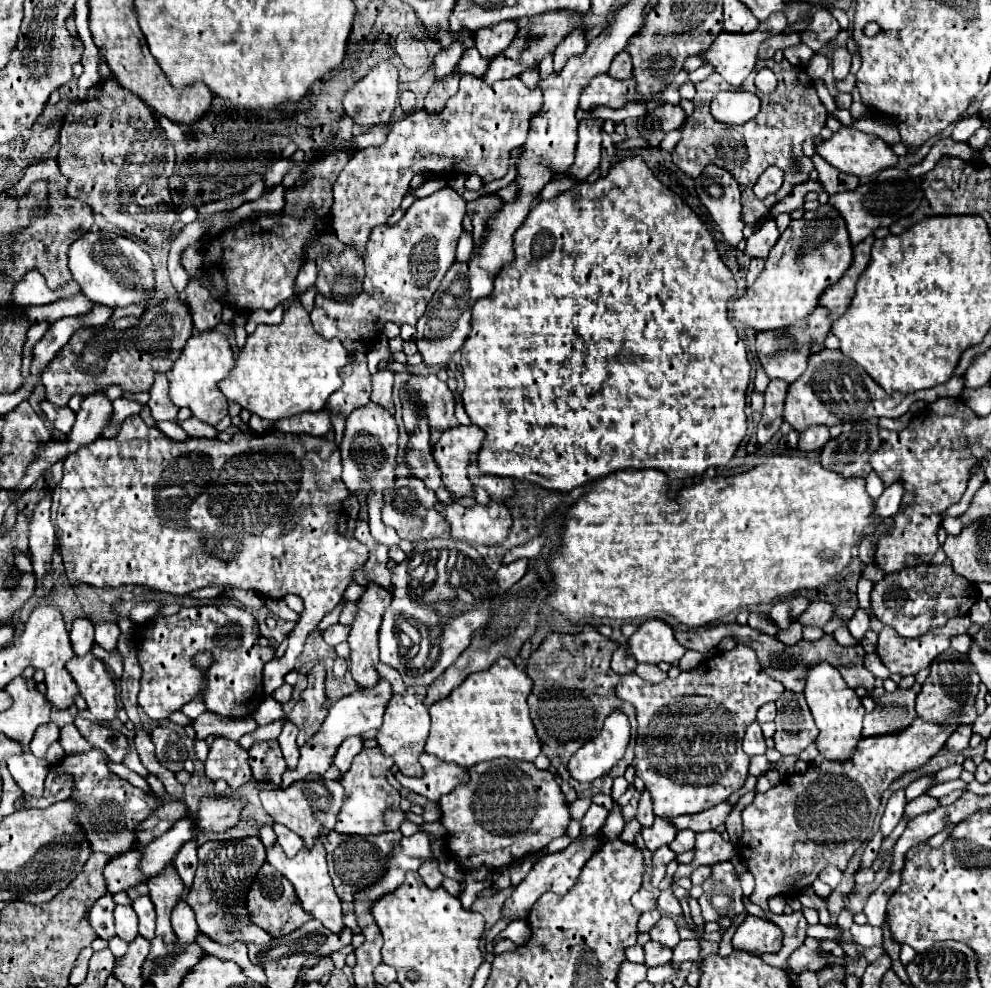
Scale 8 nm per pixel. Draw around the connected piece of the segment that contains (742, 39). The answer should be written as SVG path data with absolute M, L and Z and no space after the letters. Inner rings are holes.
M773 13L771 19L761 22L757 31L749 35L729 35L721 33L709 51L703 57L715 65L717 73L731 85L741 85L749 73L755 69L759 45L771 35L778 35L787 27L787 19L783 13ZM769 27L775 27L771 29Z

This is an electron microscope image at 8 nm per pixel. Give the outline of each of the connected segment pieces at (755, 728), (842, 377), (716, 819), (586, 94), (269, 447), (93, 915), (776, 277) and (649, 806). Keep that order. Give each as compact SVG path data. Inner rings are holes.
M753 721L745 731L743 751L747 755L761 755L761 753L765 753L765 749L767 749L767 745L765 745L765 737L761 733L761 725L757 721Z
M823 349L819 353L813 353L809 357L807 371L789 385L789 393L785 399L785 411L783 419L797 431L805 431L809 425L839 425L841 421L851 419L871 419L871 417L901 417L909 411L911 403L915 399L921 399L925 403L933 403L941 397L959 397L965 387L963 377L953 377L949 383L943 383L941 387L933 387L929 391L917 391L913 395L901 395L893 393L887 395L867 373L863 367L853 363L849 357L845 357L839 349Z
M721 803L717 805L715 809L708 809L703 813L697 813L693 815L681 815L681 819L669 819L679 831L681 829L693 829L695 833L701 833L701 831L715 830L715 827L719 827L721 823L725 823L725 817L727 813L731 813L735 805L729 805L729 803Z
M603 73L603 75L597 75L591 79L589 87L583 89L581 93L581 109L589 111L593 107L613 107L613 109L619 109L621 105L625 105L629 99L643 99L643 95L637 91L637 83L635 79L625 79L625 81L619 81L619 79L613 79L611 75Z
M139 415L127 417L119 431L141 431L139 435L131 437L97 437L95 441L79 447L75 453L71 453L65 459L65 475L61 481L61 501L57 509L57 527L61 529L61 555L67 569L69 581L81 581L93 587L119 587L119 585L147 585L157 591L169 591L173 595L185 595L189 591L211 587L211 585L227 585L233 589L251 589L255 593L261 593L265 599L283 599L287 593L295 593L305 601L305 611L299 619L299 631L293 631L289 635L289 647L283 657L271 659L263 669L263 689L267 695L271 695L275 689L279 689L285 683L285 675L293 671L297 657L303 651L305 639L311 631L317 631L317 623L333 611L333 607L343 597L347 585L353 581L353 575L363 569L367 561L367 547L361 545L357 539L349 541L343 539L335 531L337 513L341 511L341 499L343 489L337 479L341 479L341 461L335 441L325 441L323 437L311 437L311 435L293 435L293 433L281 433L281 431L269 431L259 437L251 437L249 433L237 433L231 441L219 443L219 439L203 439L203 437L191 437L187 441L173 441L165 435L161 435L155 427L147 427Z
M105 893L101 899L97 899L89 911L89 921L93 923L95 933L109 941L113 939L115 933L115 925L113 925L113 909L115 909L115 901L111 893Z
M819 205L815 211L807 211L801 219L793 219L789 227L783 231L781 239L765 259L765 269L757 277L757 281L745 291L743 297L739 297L733 305L733 317L741 323L747 323L755 331L775 331L781 327L787 327L794 322L809 317L809 313L819 305L819 299L827 287L837 283L843 273L851 265L851 243L849 235L845 231L843 219L833 211L829 205Z
M643 791L641 799L639 799L639 811L637 811L637 819L643 827L653 825L653 799L649 795L649 791Z

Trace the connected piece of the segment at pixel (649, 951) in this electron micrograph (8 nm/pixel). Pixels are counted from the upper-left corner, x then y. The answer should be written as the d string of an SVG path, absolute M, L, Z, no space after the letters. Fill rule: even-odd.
M649 941L643 947L645 947L645 965L647 967L659 967L659 965L665 965L671 961L671 949L669 947L655 943L655 941Z

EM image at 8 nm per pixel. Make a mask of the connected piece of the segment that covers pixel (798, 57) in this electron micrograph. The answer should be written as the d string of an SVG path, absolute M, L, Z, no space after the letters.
M807 45L789 47L789 49L785 49L783 53L785 53L785 59L787 59L791 65L799 65L799 67L803 67L803 65L813 57L813 51L811 51Z

